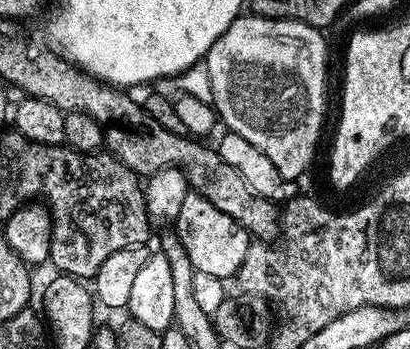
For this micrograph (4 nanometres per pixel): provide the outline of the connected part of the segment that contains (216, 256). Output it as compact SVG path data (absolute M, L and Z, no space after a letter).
M188 192L185 200L181 200L181 212L173 220L173 230L179 235L195 271L209 272L209 276L217 276L224 280L236 277L241 260L245 260L245 252L253 241L246 230L233 228L231 218L225 216L221 208L213 208L213 204L209 204L209 200L205 200L203 194L194 192Z

